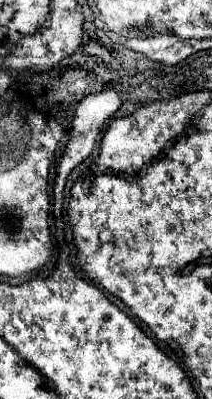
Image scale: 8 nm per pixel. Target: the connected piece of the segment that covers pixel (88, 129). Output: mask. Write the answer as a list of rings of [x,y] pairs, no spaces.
[[[102,90],[98,94],[90,94],[90,96],[84,96],[76,108],[76,114],[74,114],[74,120],[72,120],[72,134],[70,134],[70,142],[68,142],[68,148],[64,150],[58,166],[56,166],[56,186],[54,186],[54,208],[62,208],[64,204],[64,186],[66,186],[66,178],[70,176],[72,168],[76,168],[80,162],[84,162],[92,152],[94,152],[94,146],[96,146],[96,140],[100,136],[100,130],[102,130],[102,124],[104,120],[112,118],[122,106],[122,98],[116,90]]]

